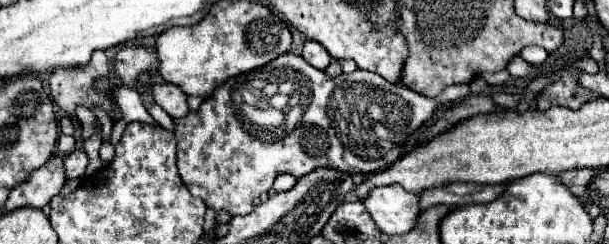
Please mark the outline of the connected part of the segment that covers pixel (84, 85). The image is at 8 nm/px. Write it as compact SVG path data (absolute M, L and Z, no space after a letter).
M96 50L86 66L56 68L48 80L52 100L68 116L74 116L74 110L78 104L84 104L86 108L100 106L110 114L110 108L114 102L106 94L92 90L94 78L108 76L108 72L110 72L110 62L102 50Z

